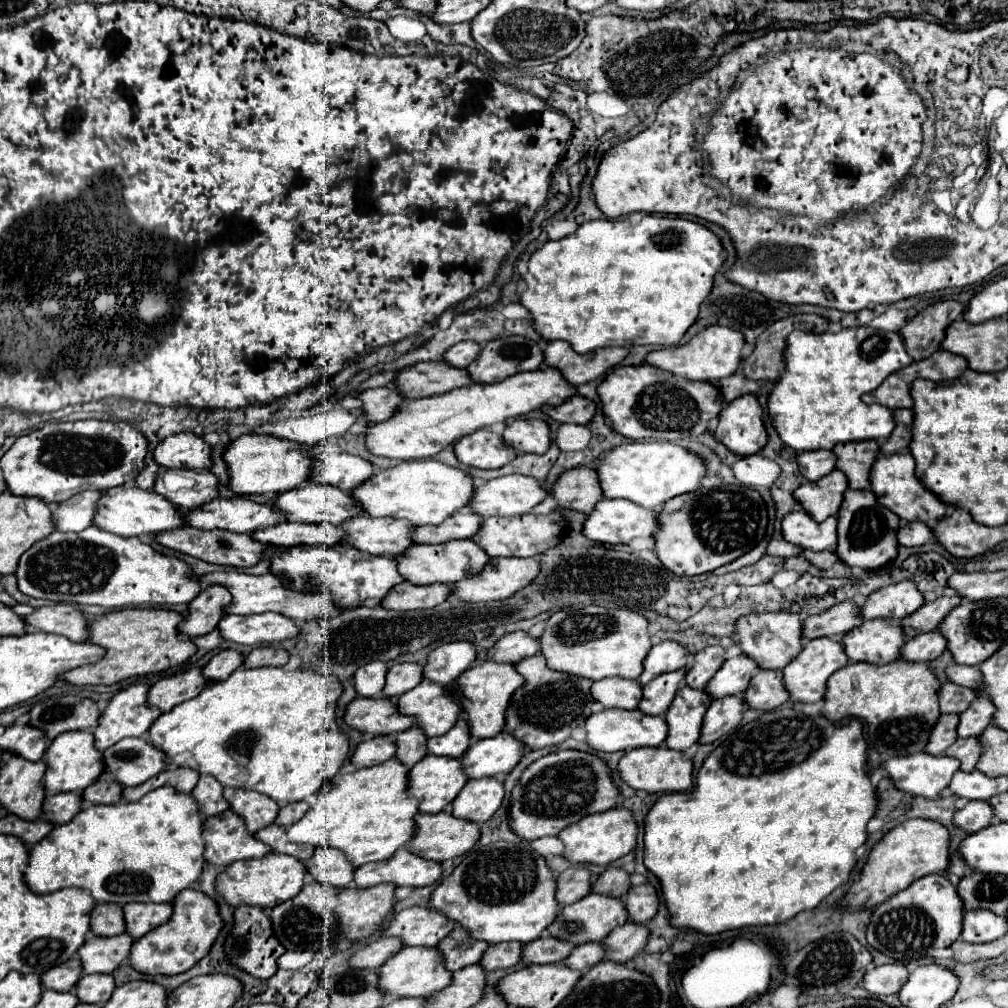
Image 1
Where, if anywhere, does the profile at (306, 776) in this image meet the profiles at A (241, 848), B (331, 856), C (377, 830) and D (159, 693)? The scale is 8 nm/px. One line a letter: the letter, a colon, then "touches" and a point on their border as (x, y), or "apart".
A: apart
B: apart
C: touches (326, 783)
D: touches (186, 701)

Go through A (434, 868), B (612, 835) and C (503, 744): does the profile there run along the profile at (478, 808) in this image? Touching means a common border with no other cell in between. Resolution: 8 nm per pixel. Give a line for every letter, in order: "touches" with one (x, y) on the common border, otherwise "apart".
A: apart
B: apart
C: touches (484, 776)

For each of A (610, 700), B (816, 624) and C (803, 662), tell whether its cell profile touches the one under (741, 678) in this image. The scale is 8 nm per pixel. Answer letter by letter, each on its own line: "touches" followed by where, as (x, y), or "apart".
A: apart
B: apart
C: apart

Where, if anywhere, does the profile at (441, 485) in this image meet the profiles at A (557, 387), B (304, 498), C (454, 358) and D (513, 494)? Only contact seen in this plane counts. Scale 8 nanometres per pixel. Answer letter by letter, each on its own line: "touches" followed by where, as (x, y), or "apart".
A: touches (416, 459)
B: touches (357, 503)
C: apart
D: touches (470, 497)

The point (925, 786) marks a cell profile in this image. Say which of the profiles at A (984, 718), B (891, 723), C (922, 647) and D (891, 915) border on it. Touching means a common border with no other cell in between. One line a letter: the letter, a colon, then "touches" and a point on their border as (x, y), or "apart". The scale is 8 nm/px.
A: apart
B: touches (905, 755)
C: apart
D: apart

